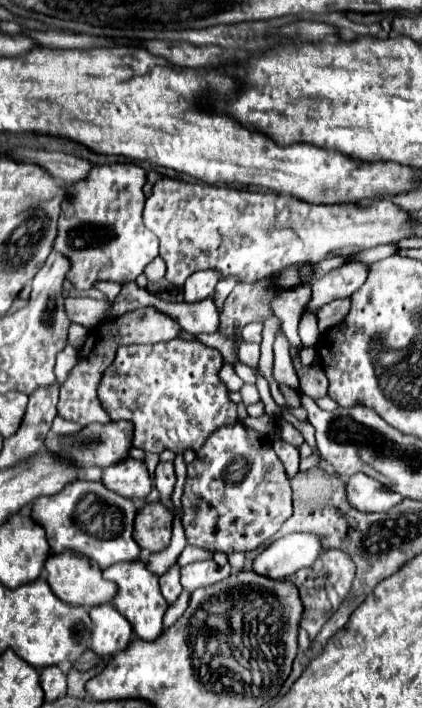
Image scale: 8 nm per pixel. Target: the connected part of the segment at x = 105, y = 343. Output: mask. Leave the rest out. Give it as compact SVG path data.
M152 306L134 310L134 312L126 312L124 316L118 316L114 320L100 322L98 326L90 328L88 338L86 338L86 342L80 348L78 364L72 368L70 376L66 378L66 382L60 388L58 416L64 418L64 420L72 420L72 422L76 422L80 426L88 426L92 422L102 422L102 424L110 422L110 416L106 414L106 410L102 410L102 406L98 402L96 388L98 388L98 382L102 378L102 372L106 370L106 366L110 366L112 354L116 354L118 346L122 346L122 344L156 344L156 342L168 342L168 340L180 338L180 334L182 334L180 324L172 316L168 316L164 312L158 312Z

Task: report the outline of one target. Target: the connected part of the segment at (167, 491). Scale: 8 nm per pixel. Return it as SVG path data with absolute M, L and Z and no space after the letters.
M160 462L158 464L156 474L154 474L154 486L160 492L160 502L172 510L174 504L170 502L170 498L172 498L174 486L176 486L176 474L174 474L172 462Z

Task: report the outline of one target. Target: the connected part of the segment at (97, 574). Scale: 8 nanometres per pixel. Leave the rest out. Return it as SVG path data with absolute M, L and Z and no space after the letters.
M64 550L62 554L50 554L44 568L46 568L46 580L54 590L54 594L60 600L74 606L92 608L98 604L106 604L106 602L112 602L114 594L118 592L118 586L114 586L114 582L102 576L102 570L96 562L90 562L90 558L82 554L74 554L74 550Z

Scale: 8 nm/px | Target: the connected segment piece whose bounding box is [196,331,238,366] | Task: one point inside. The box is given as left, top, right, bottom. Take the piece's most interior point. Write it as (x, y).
(223, 343)

